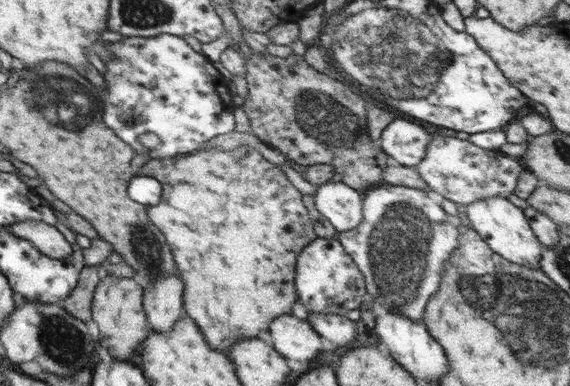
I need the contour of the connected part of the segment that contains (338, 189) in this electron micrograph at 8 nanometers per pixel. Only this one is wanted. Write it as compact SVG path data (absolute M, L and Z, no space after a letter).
M332 180L317 186L316 209L332 223L337 230L350 231L361 225L363 220L362 192Z

